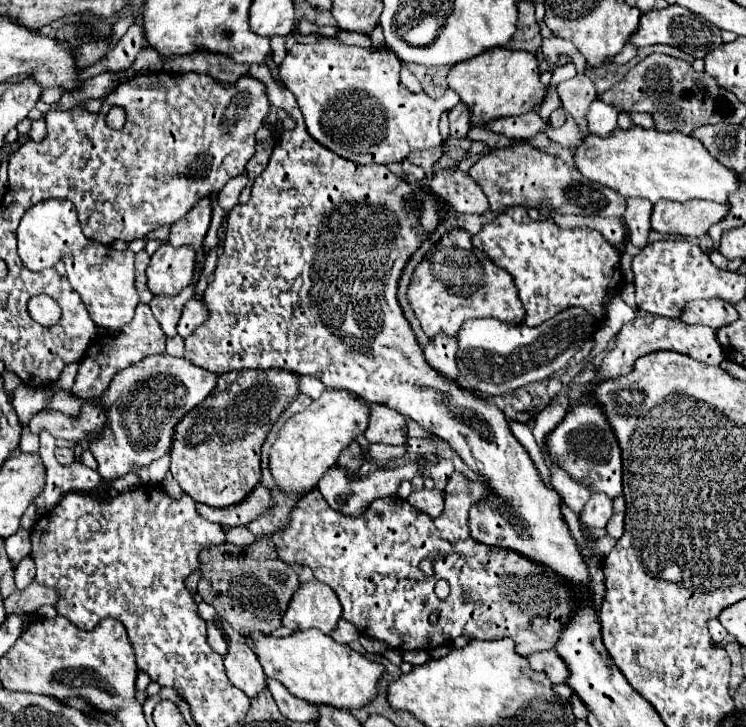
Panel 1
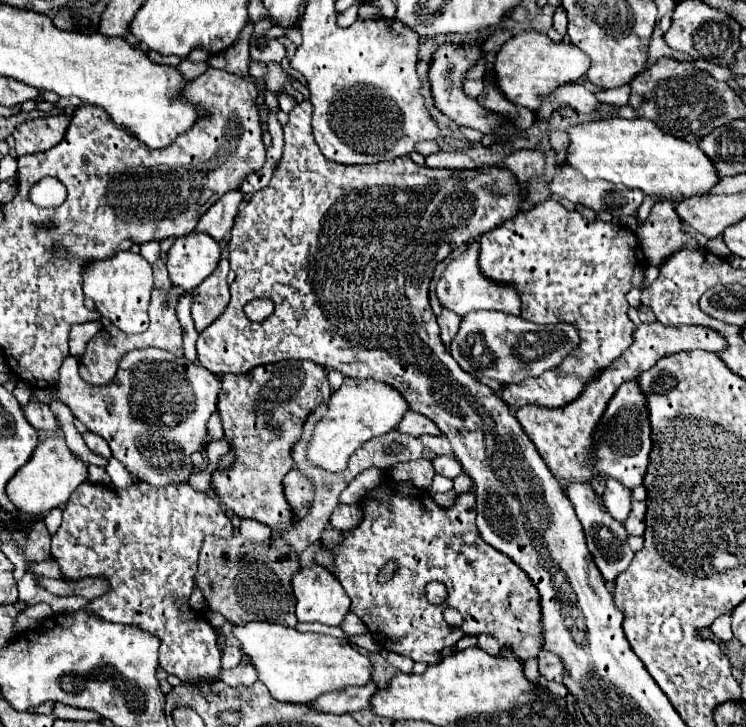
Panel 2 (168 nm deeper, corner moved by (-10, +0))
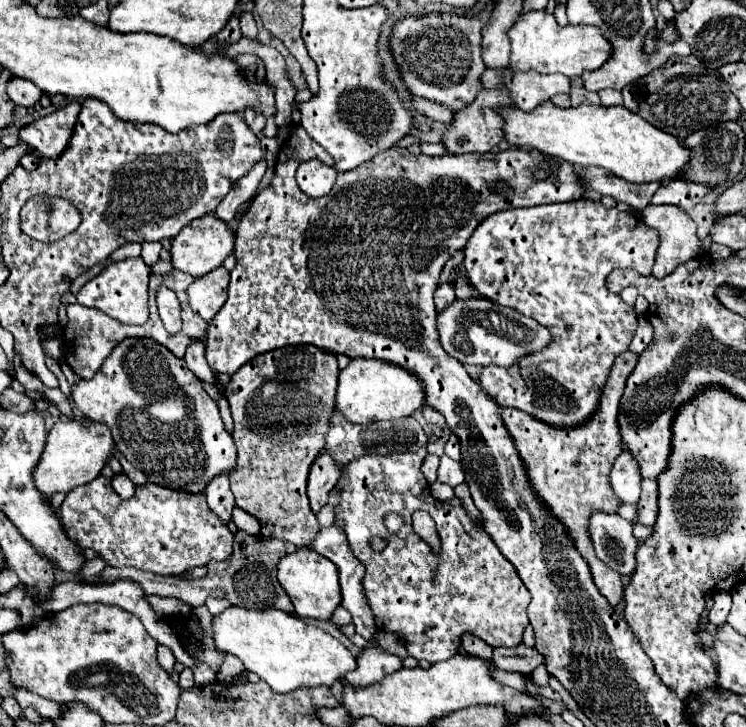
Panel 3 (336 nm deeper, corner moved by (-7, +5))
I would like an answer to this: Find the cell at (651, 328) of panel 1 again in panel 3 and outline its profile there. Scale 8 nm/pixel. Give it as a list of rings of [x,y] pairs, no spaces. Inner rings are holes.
[[[631,350],[615,358],[613,368],[607,376],[607,382],[601,388],[597,410],[585,424],[557,428],[515,408],[503,408],[501,412],[503,422],[507,424],[507,430],[511,432],[515,440],[519,456],[523,456],[523,462],[527,464],[531,484],[535,484],[535,490],[539,492],[541,500],[555,512],[555,516],[559,516],[559,520],[567,524],[567,530],[571,532],[571,538],[575,540],[577,550],[591,566],[595,586],[609,600],[611,606],[619,606],[619,602],[623,600],[623,578],[619,572],[607,568],[595,556],[591,548],[591,538],[587,536],[587,516],[593,510],[617,512],[619,508],[619,500],[615,500],[615,494],[611,492],[607,472],[611,470],[611,464],[615,462],[615,458],[623,452],[615,416],[619,412],[619,398],[623,394],[625,380],[633,372],[637,360],[639,360],[639,354]]]

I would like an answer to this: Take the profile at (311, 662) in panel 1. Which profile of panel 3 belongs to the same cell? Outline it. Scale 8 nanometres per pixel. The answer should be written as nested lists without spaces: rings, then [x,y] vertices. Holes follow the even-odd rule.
[[[229,606],[219,616],[213,618],[213,632],[215,632],[215,644],[217,650],[235,654],[249,672],[255,672],[263,682],[271,686],[277,694],[287,694],[297,688],[309,688],[309,686],[331,686],[333,682],[341,680],[347,672],[357,668],[355,656],[331,634],[323,632],[321,628],[307,624],[299,620],[293,614],[285,614],[283,610],[245,610],[237,606]]]

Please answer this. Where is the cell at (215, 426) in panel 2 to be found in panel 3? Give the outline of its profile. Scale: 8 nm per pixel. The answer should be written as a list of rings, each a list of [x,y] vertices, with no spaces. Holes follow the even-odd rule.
[[[191,340],[191,344],[187,346],[187,352],[185,352],[185,362],[195,372],[195,376],[199,376],[199,380],[215,384],[213,372],[205,360],[205,344],[203,342]]]

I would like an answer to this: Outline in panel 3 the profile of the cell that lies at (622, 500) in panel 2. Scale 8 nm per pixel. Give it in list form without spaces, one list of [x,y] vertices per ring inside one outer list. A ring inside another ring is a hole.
[[[627,450],[617,456],[611,468],[609,480],[621,504],[635,504],[635,500],[639,500],[641,476],[639,476],[639,470],[635,468],[635,460],[631,460],[631,454]]]

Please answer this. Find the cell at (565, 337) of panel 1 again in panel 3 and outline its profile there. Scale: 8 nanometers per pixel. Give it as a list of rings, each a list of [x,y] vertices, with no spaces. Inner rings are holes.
[[[455,300],[451,308],[437,314],[437,328],[441,346],[461,364],[501,366],[509,368],[519,364],[523,356],[539,352],[553,342],[551,332],[537,320],[521,316],[513,308],[493,304],[491,300]]]

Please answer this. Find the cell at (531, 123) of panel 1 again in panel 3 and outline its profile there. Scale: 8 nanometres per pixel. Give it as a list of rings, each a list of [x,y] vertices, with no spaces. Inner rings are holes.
[[[487,4],[481,18],[461,18],[455,14],[429,14],[423,18],[403,18],[391,38],[395,62],[401,68],[409,90],[425,100],[447,106],[453,112],[463,110],[477,96],[479,76],[485,70],[481,60],[481,28],[489,20],[493,4]]]

